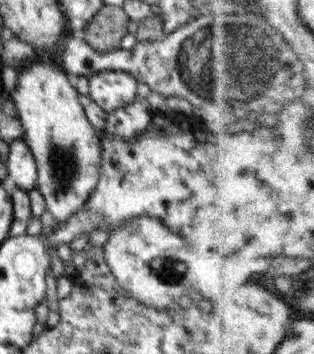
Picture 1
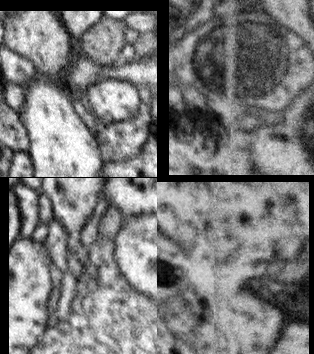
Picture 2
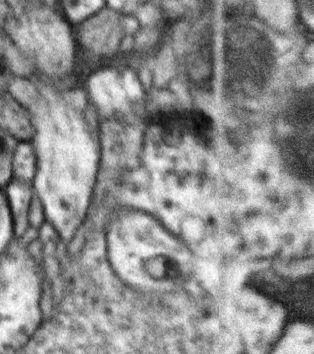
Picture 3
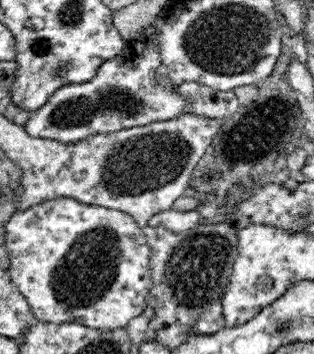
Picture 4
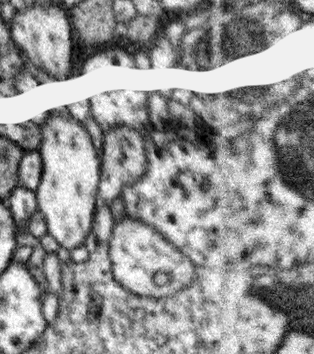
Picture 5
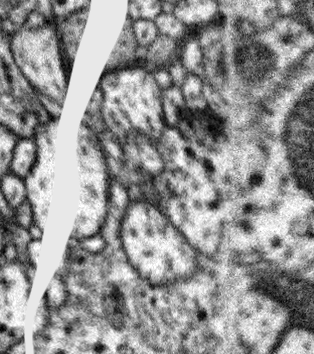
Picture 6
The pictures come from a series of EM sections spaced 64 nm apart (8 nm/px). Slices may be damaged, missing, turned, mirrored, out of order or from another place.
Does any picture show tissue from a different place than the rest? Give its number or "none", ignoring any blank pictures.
4

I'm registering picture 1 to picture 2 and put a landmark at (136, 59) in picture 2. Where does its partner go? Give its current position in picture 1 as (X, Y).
(137, 49)

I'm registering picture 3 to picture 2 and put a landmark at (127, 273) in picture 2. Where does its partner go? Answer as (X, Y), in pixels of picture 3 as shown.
(119, 272)

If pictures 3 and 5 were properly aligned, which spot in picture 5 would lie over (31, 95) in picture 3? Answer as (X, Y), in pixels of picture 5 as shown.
(28, 83)

